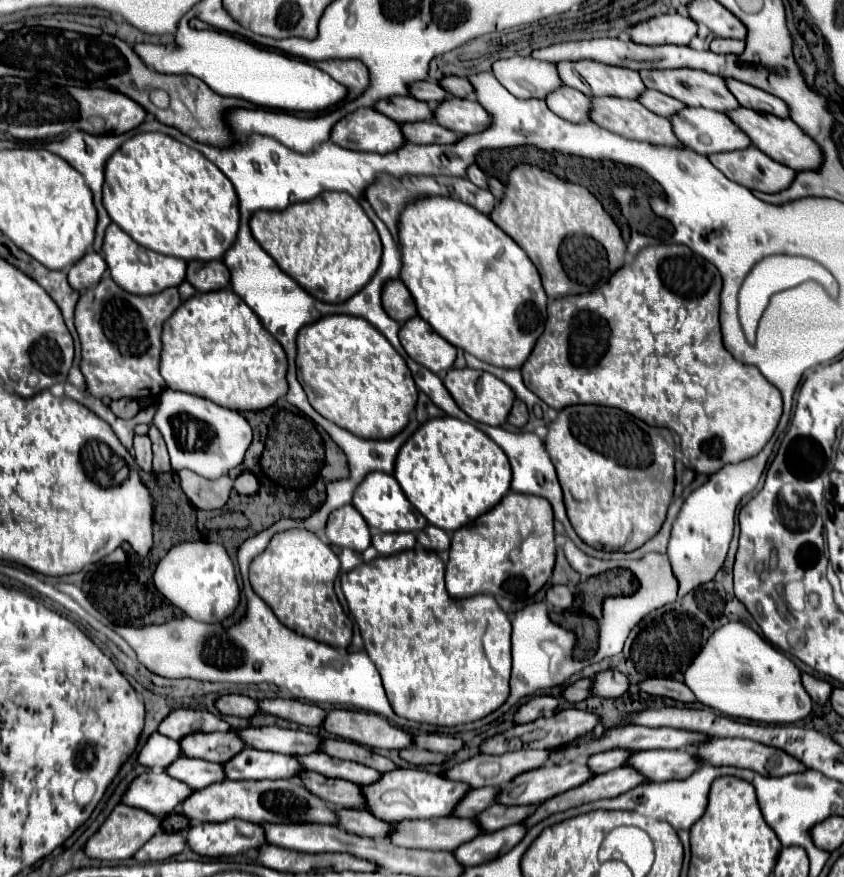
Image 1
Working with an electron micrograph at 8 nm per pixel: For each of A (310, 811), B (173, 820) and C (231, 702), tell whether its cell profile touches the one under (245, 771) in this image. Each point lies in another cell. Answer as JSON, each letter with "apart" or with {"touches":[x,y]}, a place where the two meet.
{"A":{"touches":[260,779]},"B":"apart","C":"apart"}

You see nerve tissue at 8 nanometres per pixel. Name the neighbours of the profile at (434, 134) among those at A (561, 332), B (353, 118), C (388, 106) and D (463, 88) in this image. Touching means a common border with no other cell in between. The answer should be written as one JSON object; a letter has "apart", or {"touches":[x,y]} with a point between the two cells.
{"A":"apart","B":{"touches":[401,133]},"C":{"touches":[416,121]},"D":"apart"}

